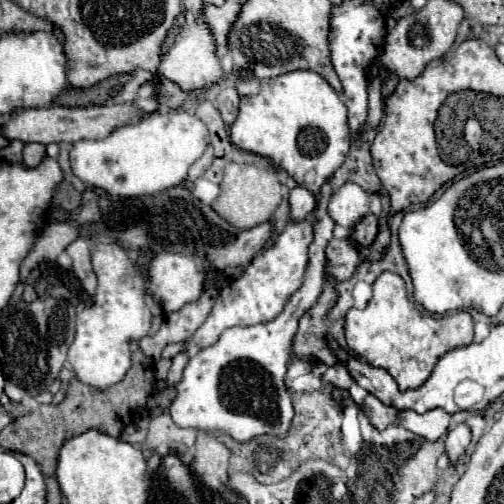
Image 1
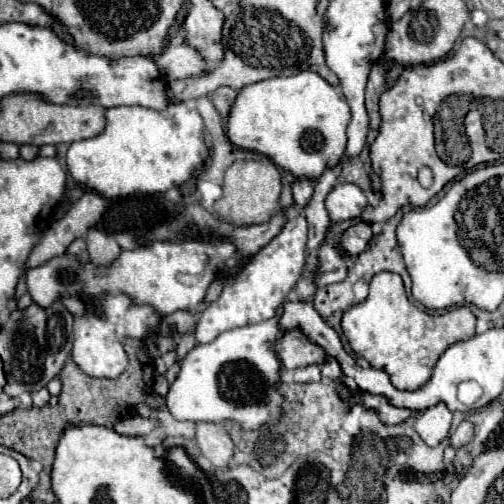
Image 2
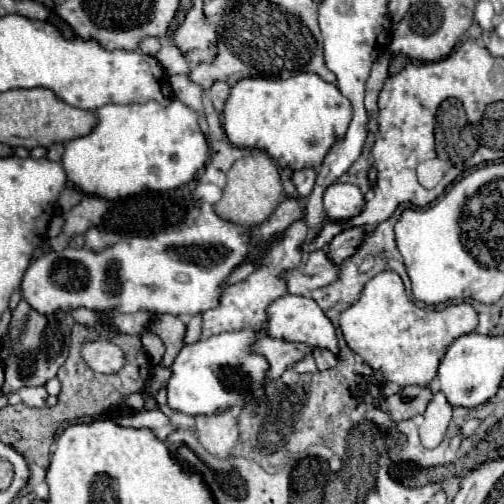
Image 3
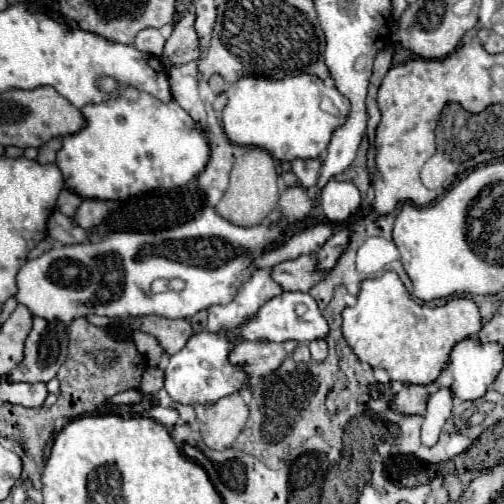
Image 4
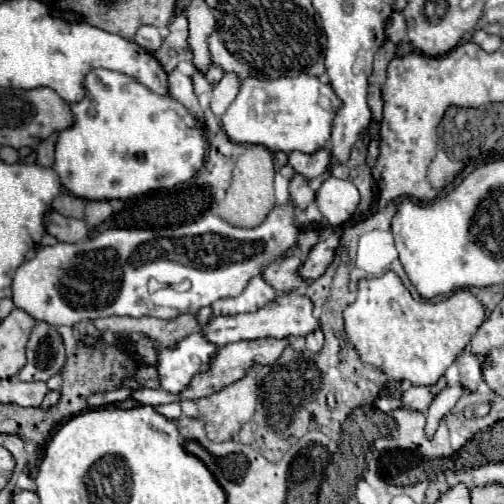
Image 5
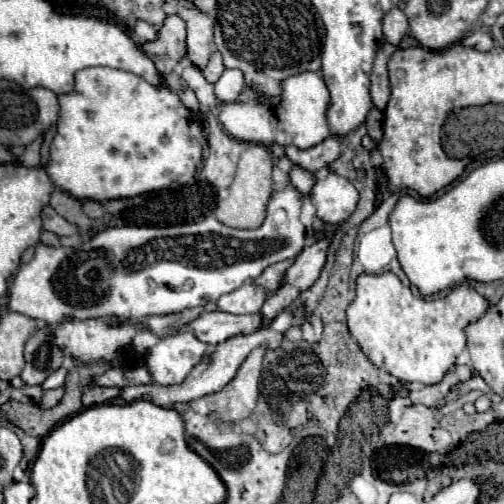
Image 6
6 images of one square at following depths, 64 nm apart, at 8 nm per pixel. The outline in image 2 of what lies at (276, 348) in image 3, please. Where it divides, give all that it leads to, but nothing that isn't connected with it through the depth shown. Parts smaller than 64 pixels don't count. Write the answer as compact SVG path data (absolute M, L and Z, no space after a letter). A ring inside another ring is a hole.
M298 330L286 332L276 352L280 352L280 364L282 364L280 372L286 372L298 366L308 366L308 364L322 364L326 358L326 352L318 344L312 344L310 340L306 340Z

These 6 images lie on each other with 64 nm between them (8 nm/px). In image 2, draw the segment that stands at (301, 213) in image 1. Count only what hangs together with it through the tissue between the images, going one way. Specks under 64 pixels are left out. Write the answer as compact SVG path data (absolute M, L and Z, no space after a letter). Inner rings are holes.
M296 178L294 184L292 184L292 190L294 190L294 202L298 206L306 206L310 196L312 196L312 188L314 188L314 182L308 180L308 178Z

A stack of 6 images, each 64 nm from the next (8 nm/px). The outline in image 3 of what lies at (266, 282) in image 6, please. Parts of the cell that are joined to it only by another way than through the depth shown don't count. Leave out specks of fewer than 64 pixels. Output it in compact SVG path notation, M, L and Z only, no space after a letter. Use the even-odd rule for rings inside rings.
M324 250L310 252L308 258L302 260L300 266L290 268L288 272L282 274L288 286L290 294L310 294L316 288L328 286L338 278L338 266L334 266Z

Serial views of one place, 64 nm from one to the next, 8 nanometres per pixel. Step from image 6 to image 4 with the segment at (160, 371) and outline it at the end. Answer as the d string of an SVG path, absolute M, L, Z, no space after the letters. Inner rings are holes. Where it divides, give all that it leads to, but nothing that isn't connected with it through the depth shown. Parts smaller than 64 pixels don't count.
M204 330L194 334L180 352L168 356L168 366L164 370L164 388L170 394L170 398L182 404L212 404L222 396L246 390L246 374L238 366L228 364L226 358L234 342L236 340L228 340L226 336Z

